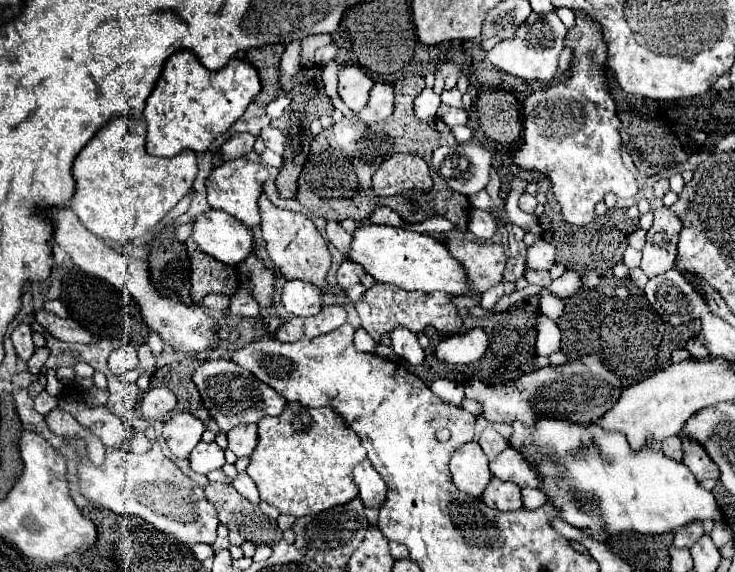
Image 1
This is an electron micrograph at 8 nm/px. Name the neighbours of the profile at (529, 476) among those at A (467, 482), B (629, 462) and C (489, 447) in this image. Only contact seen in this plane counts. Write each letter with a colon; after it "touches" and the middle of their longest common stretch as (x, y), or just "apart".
A: touches (489, 469)
B: touches (529, 462)
C: touches (498, 454)

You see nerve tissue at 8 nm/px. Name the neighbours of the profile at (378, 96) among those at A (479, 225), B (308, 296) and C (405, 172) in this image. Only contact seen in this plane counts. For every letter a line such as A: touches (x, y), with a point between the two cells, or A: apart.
A: apart
B: apart
C: apart

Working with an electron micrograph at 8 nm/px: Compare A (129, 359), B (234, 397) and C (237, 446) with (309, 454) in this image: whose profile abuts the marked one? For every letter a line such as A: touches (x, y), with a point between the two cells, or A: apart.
A: apart
B: touches (273, 415)
C: touches (257, 440)

